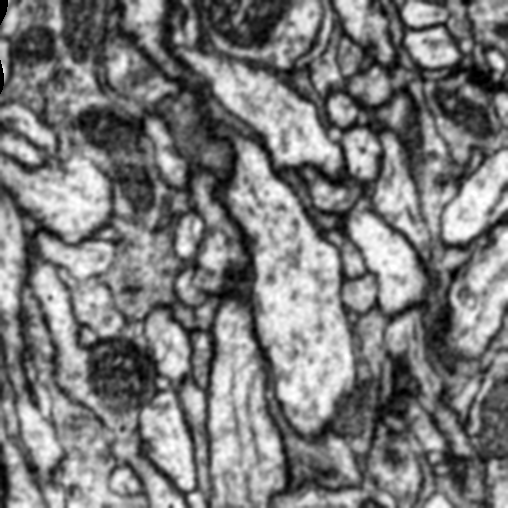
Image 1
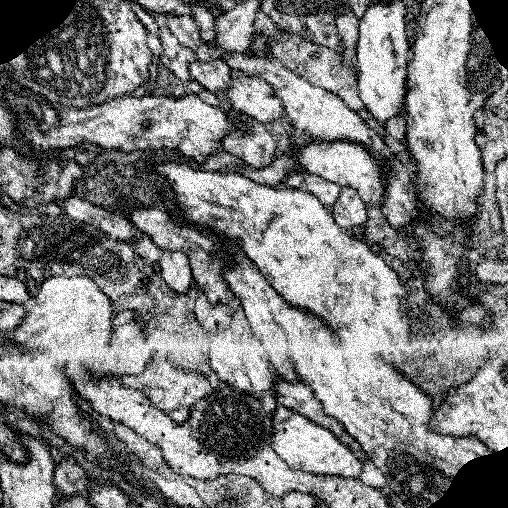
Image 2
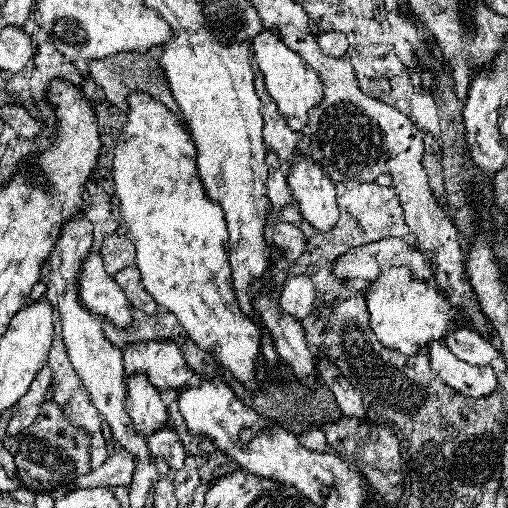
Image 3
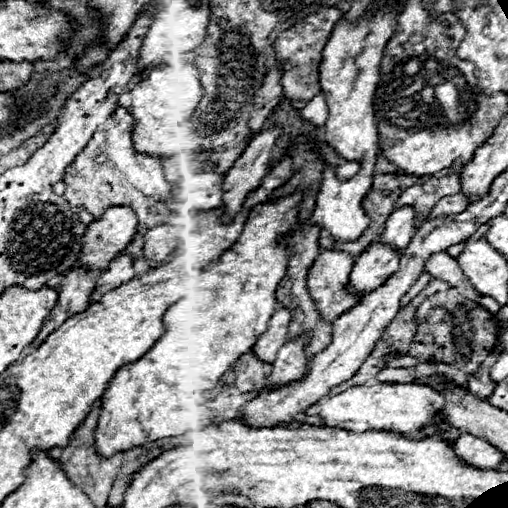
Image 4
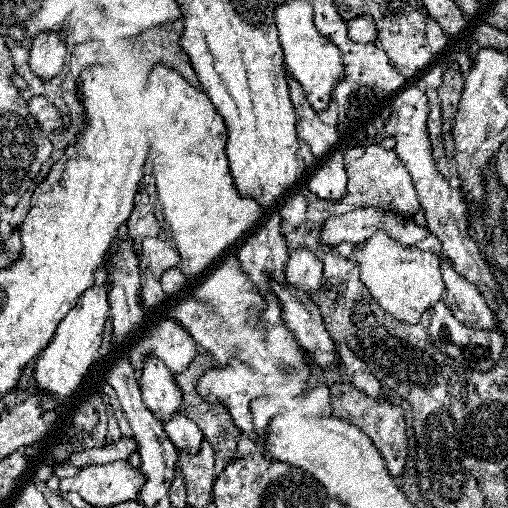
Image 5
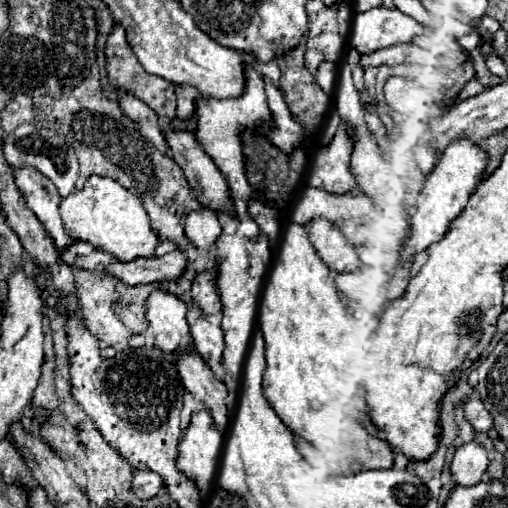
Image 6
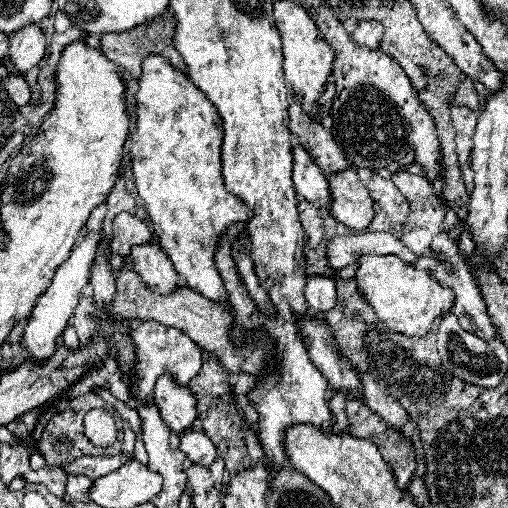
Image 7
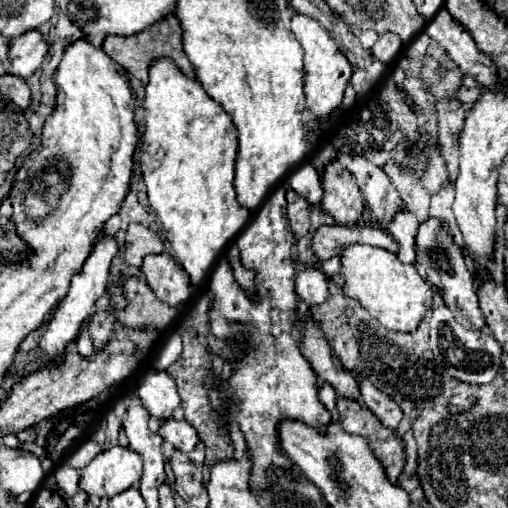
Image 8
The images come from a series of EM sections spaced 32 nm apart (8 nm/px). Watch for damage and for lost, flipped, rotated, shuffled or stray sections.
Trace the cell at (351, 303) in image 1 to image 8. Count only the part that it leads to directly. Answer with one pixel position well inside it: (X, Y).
(141, 240)

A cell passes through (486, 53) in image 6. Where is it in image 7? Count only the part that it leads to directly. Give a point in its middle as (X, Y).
(2, 434)

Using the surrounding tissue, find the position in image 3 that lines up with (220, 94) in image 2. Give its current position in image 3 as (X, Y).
(168, 421)

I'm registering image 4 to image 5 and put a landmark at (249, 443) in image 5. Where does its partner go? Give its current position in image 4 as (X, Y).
(378, 163)

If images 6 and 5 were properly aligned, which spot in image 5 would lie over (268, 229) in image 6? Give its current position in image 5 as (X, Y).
(239, 275)

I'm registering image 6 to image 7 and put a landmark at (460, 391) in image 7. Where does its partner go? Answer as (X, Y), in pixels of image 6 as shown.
(59, 119)

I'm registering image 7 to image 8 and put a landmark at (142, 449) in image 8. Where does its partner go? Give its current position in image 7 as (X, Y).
(162, 465)

